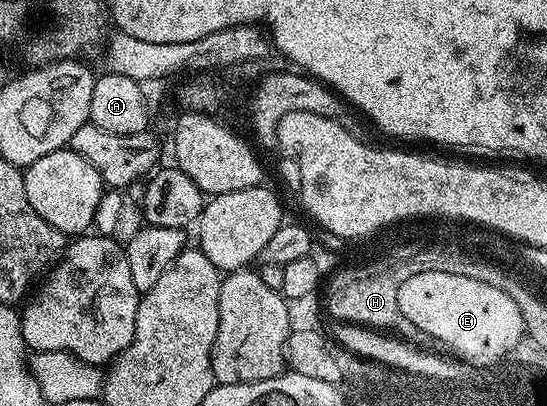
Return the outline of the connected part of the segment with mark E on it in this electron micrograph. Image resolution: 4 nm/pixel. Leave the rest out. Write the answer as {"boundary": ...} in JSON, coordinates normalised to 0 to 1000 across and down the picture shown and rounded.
{"boundary":[[[814,670],[759,675],[757,685],[742,685],[742,695],[735,695],[735,714],[728,714],[728,754],[762,820],[777,818],[786,835],[814,847],[821,869],[868,899],[878,887],[898,887],[901,899],[912,899],[931,874],[932,852],[945,842],[947,796],[960,773],[954,749],[910,707],[867,685],[845,685],[845,675]]]}

